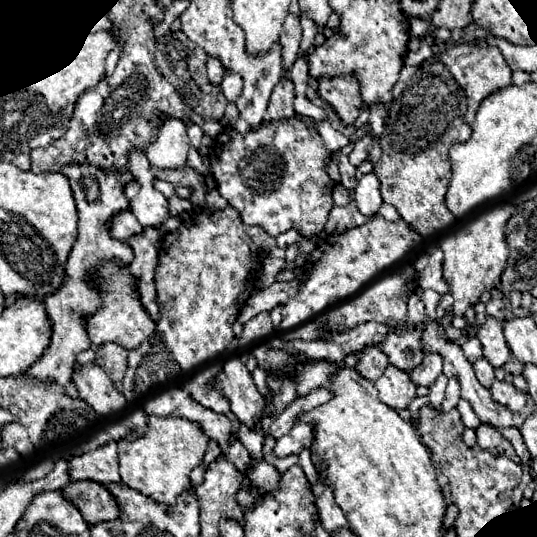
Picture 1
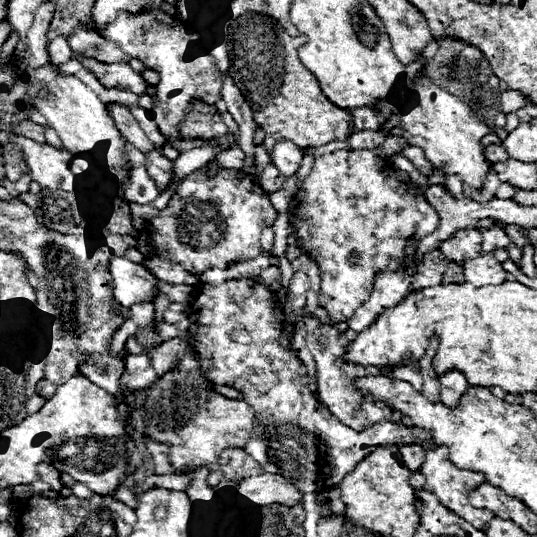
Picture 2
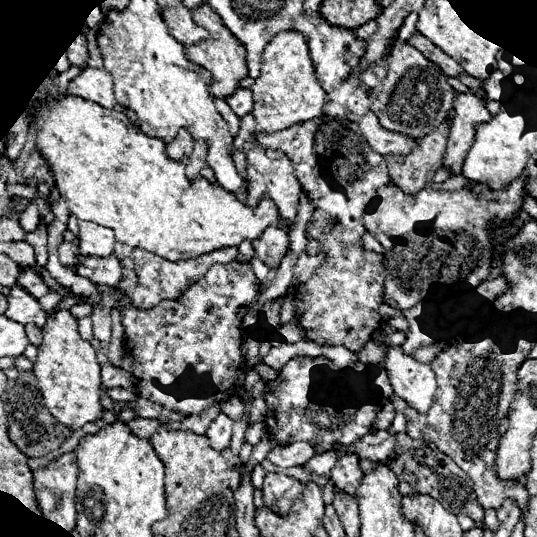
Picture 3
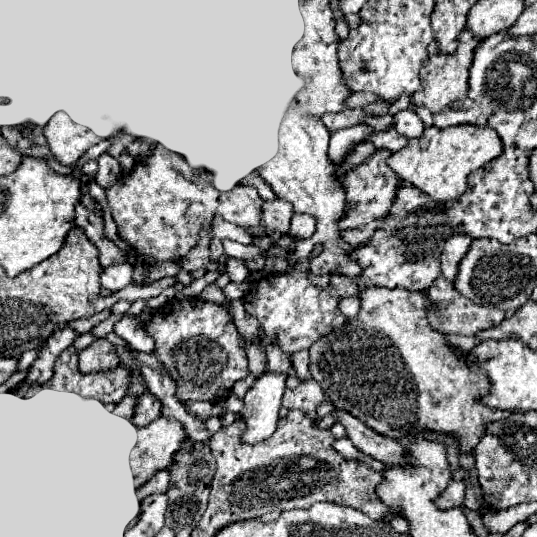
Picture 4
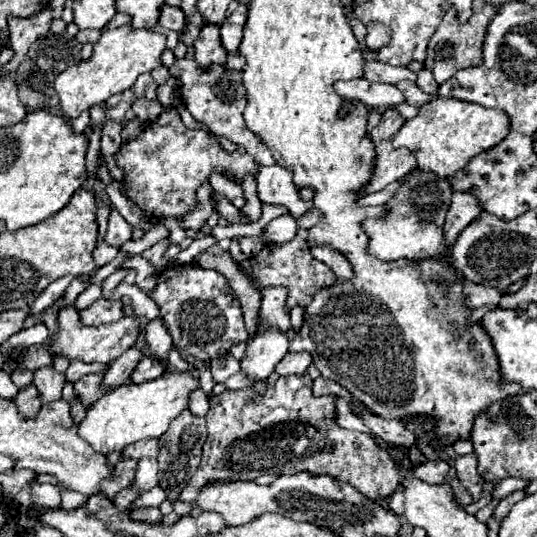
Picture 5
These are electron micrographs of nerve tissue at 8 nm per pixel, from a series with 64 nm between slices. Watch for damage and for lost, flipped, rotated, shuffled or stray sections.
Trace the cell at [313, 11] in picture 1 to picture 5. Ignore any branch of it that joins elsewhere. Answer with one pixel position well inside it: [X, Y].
[50, 385]

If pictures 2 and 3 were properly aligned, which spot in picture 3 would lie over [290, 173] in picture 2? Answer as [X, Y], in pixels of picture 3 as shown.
[226, 414]

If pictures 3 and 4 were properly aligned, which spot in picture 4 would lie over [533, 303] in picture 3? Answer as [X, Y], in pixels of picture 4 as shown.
[386, 481]

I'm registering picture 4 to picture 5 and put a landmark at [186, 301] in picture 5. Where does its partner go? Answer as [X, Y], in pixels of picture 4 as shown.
[189, 339]

